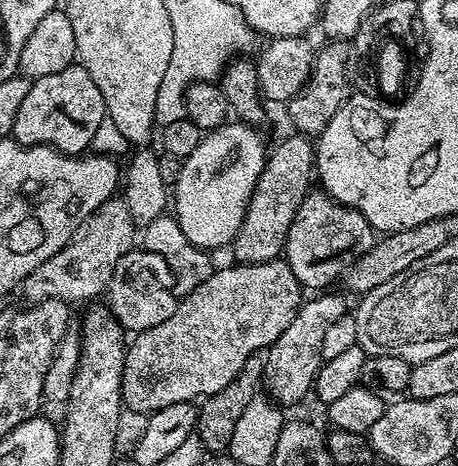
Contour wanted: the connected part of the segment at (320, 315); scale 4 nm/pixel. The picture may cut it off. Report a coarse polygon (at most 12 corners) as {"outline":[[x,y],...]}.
{"outline":[[346,296],[306,298],[267,349],[263,387],[278,405],[313,390],[327,327]]}

